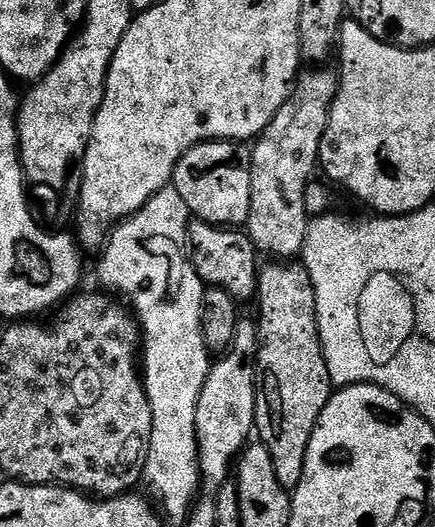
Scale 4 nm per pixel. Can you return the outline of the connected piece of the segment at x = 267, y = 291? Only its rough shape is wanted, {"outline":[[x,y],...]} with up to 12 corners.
{"outline":[[301,264],[263,265],[256,434],[293,492],[332,383]]}

